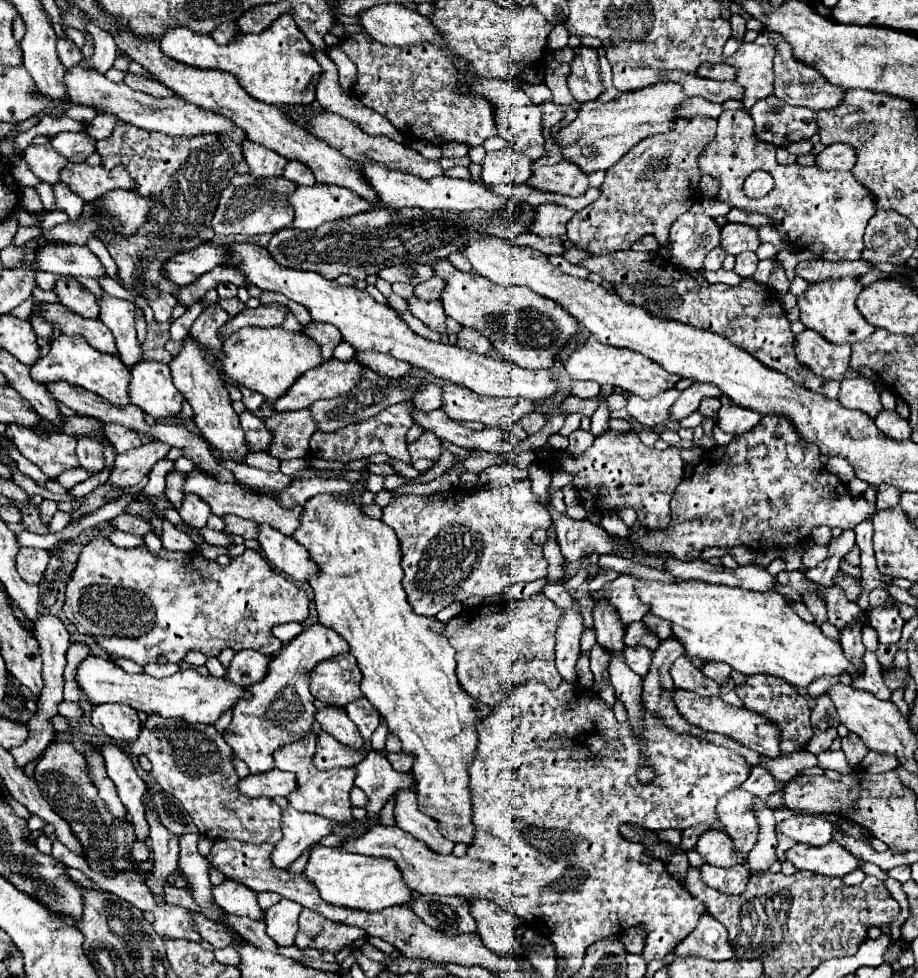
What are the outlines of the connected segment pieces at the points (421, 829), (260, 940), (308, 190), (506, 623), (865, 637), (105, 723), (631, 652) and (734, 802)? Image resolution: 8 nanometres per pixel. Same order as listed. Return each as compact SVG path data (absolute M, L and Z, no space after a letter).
M414 783L410 789L396 791L394 799L396 799L396 805L394 805L396 825L400 829L404 829L406 833L414 835L416 839L424 841L432 851L436 851L440 855L450 855L450 849L454 847L454 843L440 835L434 819L430 819L418 811L418 799L416 799Z
M224 913L218 919L218 923L220 921L222 921L222 925L226 925L228 929L234 929L242 939L246 939L252 945L256 945L258 949L266 949L266 951L278 953L278 945L268 937L264 921L254 921L250 917L238 917L238 915L230 915L230 913Z
M298 185L298 189L288 197L288 203L294 207L294 227L296 229L316 229L326 221L346 219L368 209L374 209L374 203L362 199L354 191L338 185Z
M536 593L522 601L478 605L476 617L460 613L446 621L442 635L456 651L456 669L462 671L462 689L492 707L510 699L512 689L530 679L538 679L550 689L558 687L562 677L554 665L554 633L560 617L562 609L544 593Z
M864 625L864 629L862 629L862 641L864 641L864 645L866 645L868 651L876 651L878 637L876 637L874 629L870 629L870 625Z
M96 705L92 711L92 725L100 729L104 735L130 743L138 739L140 733L140 719L134 709L128 705Z
M638 645L638 647L624 647L622 651L624 659L628 666L637 674L642 677L648 673L648 667L650 667L650 657L652 657L652 651Z
M734 789L718 801L718 817L726 825L726 833L734 841L734 849L744 857L758 841L758 821L752 811L752 793Z

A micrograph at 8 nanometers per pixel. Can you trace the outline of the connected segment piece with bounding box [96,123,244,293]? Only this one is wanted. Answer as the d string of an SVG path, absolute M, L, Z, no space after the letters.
M120 123L112 137L96 145L104 167L124 165L138 183L136 191L140 195L162 199L162 205L154 209L154 219L142 225L140 233L134 237L118 237L114 245L108 245L108 253L118 265L120 279L134 289L152 283L166 293L176 293L180 287L162 277L162 265L174 257L174 253L194 249L214 237L210 221L220 193L230 185L230 177L244 159L242 145L216 133L204 133L192 139L166 137L164 133L150 133L126 123Z

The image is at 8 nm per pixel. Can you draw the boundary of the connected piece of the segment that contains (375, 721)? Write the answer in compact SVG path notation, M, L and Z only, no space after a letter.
M360 697L356 701L352 701L350 705L344 707L348 717L356 723L356 727L362 731L364 739L366 739L366 749L370 749L370 735L376 731L376 727L380 725L380 717L378 711L370 705L370 701L366 701L366 697Z

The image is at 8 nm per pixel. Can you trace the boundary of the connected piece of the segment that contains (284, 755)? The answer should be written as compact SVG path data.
M310 731L310 739L300 739L296 743L286 745L284 749L278 749L278 753L274 753L274 763L280 771L292 771L296 773L296 781L298 781L298 789L288 797L290 805L298 811L306 811L306 813L318 813L326 819L334 819L334 821L354 821L352 817L352 803L350 803L350 789L352 789L352 781L356 779L356 769L354 767L344 767L344 769L332 769L332 771L320 771L314 767L312 757L316 753L316 733Z

